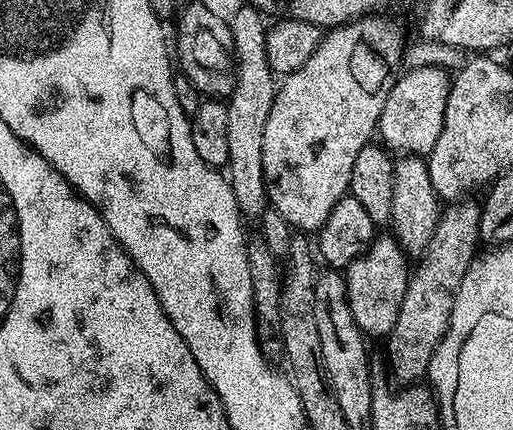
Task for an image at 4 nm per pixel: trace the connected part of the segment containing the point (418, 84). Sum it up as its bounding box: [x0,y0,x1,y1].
[377,65,451,157]

